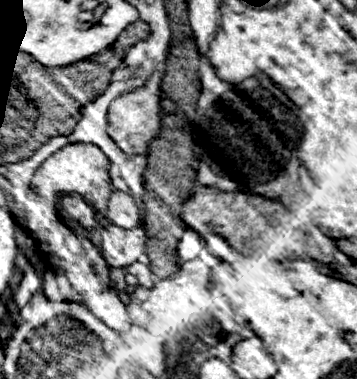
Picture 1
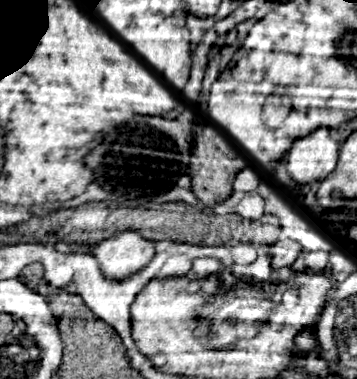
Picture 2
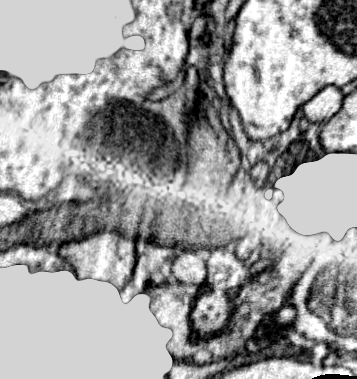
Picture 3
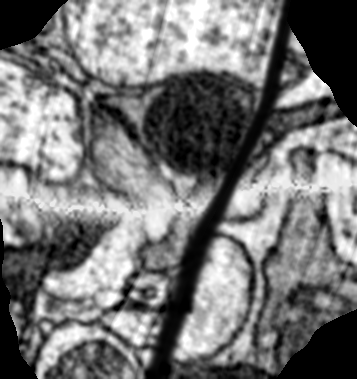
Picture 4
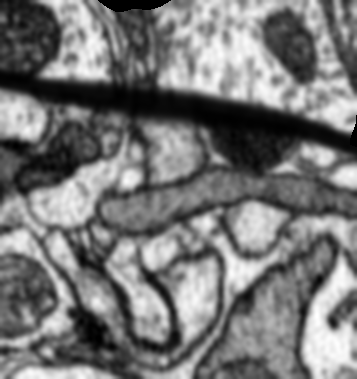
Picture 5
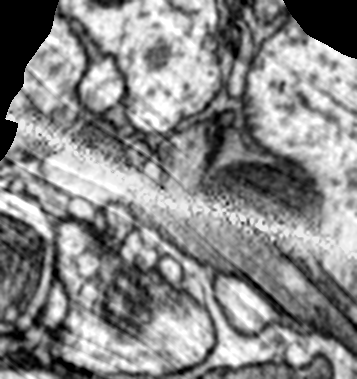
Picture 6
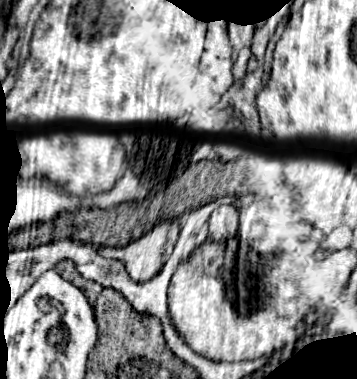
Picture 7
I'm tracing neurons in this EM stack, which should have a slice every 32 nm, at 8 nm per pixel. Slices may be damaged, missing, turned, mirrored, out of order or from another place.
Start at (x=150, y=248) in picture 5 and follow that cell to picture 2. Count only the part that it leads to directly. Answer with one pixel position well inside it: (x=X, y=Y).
(x=203, y=268)

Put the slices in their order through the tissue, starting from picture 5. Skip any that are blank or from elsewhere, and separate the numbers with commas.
5, 3, 1, 7, 4, 6, 2

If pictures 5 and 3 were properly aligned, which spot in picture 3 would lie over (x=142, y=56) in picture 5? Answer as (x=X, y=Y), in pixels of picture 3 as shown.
(x=196, y=16)

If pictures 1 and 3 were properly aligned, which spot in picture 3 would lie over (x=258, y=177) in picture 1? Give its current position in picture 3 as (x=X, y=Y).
(x=170, y=143)

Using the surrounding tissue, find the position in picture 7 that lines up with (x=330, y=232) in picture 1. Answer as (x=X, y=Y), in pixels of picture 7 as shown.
(x=229, y=79)

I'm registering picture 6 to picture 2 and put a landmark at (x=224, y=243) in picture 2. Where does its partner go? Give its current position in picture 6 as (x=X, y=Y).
(x=170, y=237)

